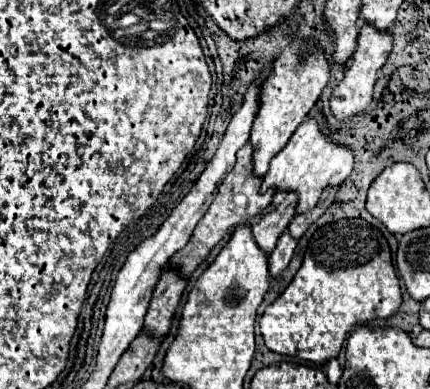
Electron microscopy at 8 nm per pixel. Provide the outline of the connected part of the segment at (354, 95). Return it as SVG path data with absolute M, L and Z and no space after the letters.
M362 22L360 24L360 36L358 36L358 48L348 62L344 80L334 88L332 98L330 98L330 108L338 120L352 118L352 116L360 114L370 104L374 82L376 82L378 72L384 66L390 52L392 52L392 36L388 34L388 30L378 30L372 24Z

